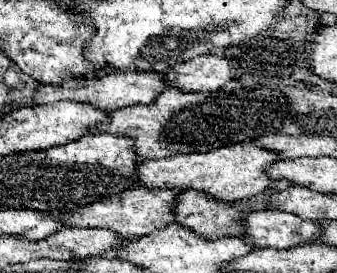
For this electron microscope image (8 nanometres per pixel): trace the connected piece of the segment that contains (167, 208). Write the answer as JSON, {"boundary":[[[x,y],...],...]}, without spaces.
{"boundary":[[[138,186],[134,190],[126,190],[122,194],[92,202],[76,212],[70,214],[60,214],[60,218],[66,224],[78,226],[78,228],[110,228],[116,230],[124,238],[134,238],[134,236],[146,236],[154,230],[162,230],[166,224],[174,224],[174,200],[178,198],[178,192],[184,190],[164,190],[164,188],[146,188]]]}

